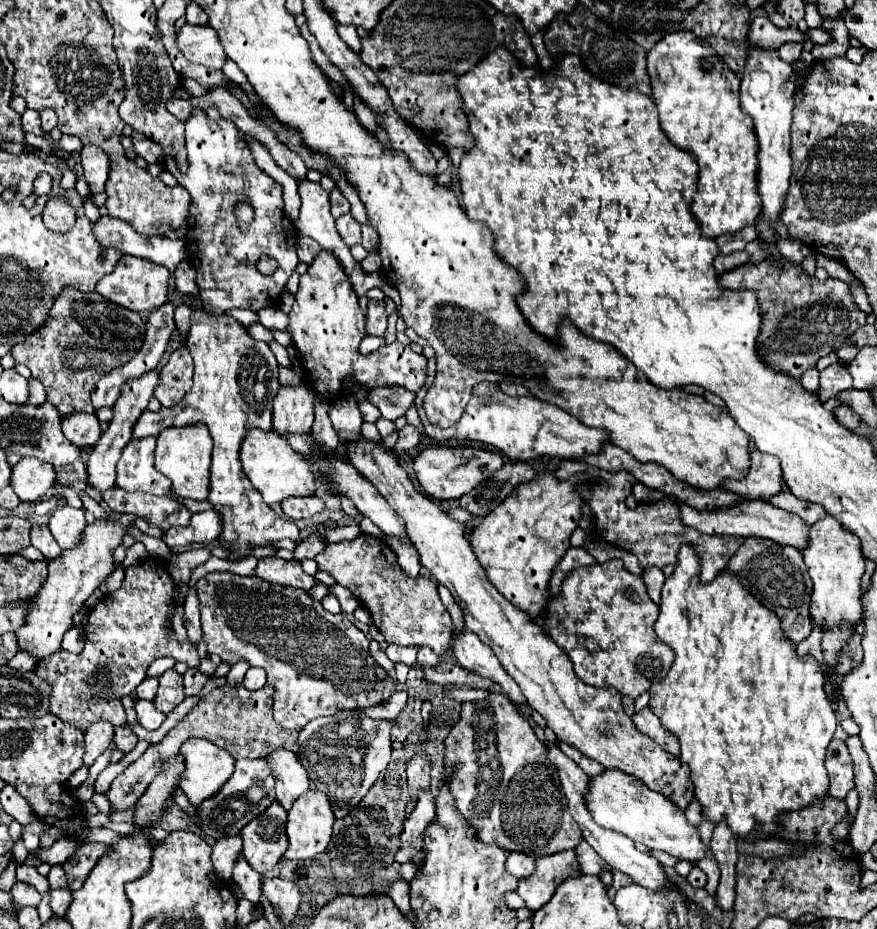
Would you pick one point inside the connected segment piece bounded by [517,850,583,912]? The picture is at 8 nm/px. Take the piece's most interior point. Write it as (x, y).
(536, 890)

